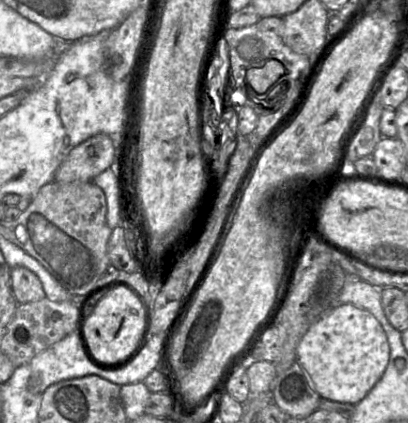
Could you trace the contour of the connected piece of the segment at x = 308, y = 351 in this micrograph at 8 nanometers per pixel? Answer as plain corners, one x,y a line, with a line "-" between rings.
340,304
314,323
303,336
297,361
321,398
356,405
383,376
390,359
390,345
378,320
353,304

